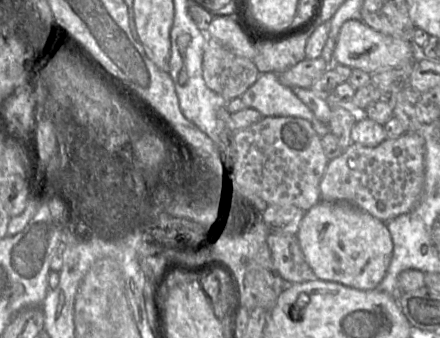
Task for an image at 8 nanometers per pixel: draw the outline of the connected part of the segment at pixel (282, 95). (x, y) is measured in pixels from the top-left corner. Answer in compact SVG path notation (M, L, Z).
M261 73L240 98L247 108L254 108L263 117L298 117L310 122L320 137L330 132L329 126L316 119L292 89L281 84L275 73Z

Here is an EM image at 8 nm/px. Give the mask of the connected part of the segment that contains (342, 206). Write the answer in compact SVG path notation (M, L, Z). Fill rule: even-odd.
M319 201L305 212L296 238L316 278L358 290L374 290L386 275L393 242L386 223L345 202Z

